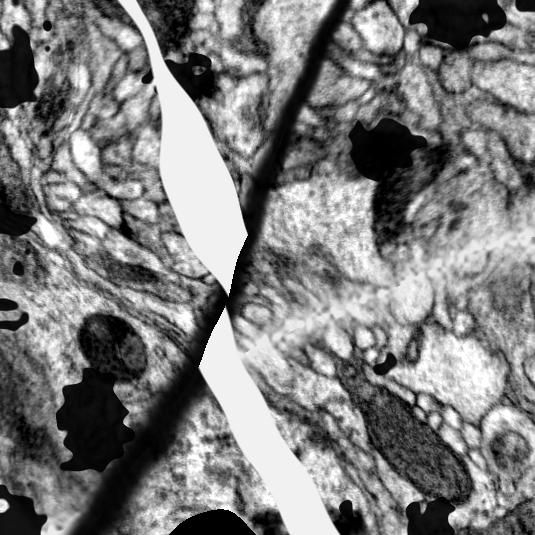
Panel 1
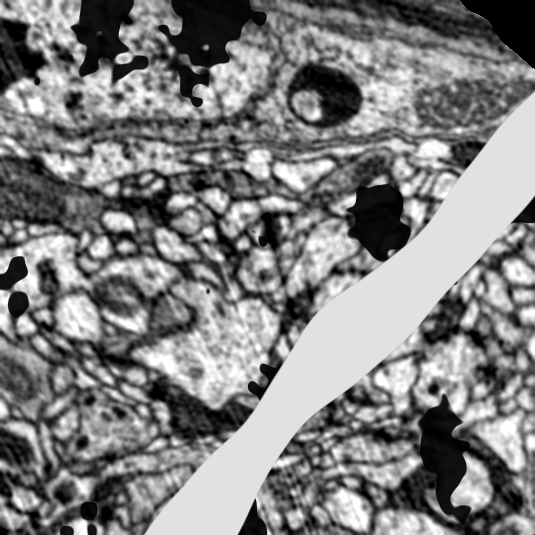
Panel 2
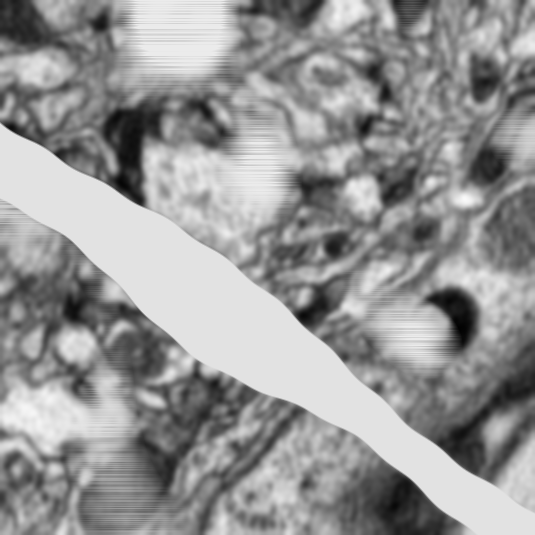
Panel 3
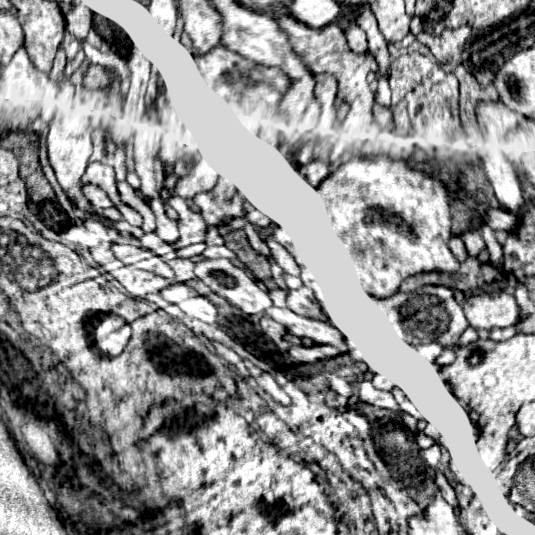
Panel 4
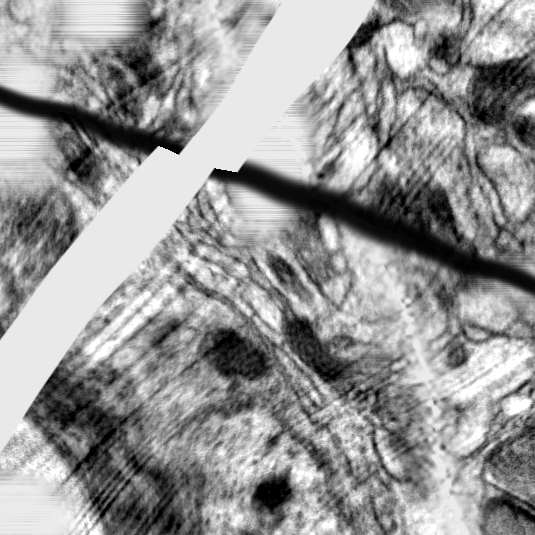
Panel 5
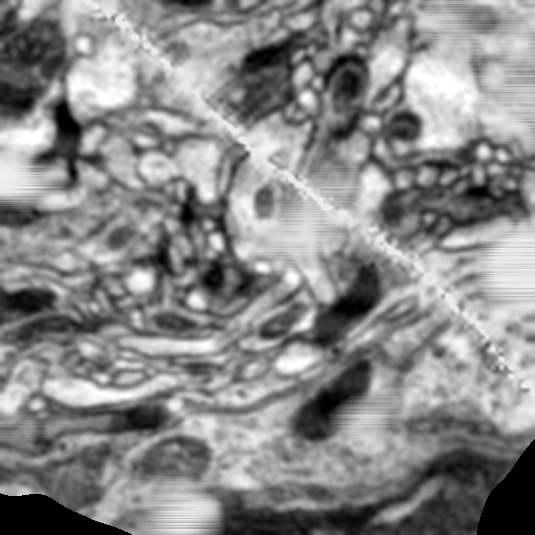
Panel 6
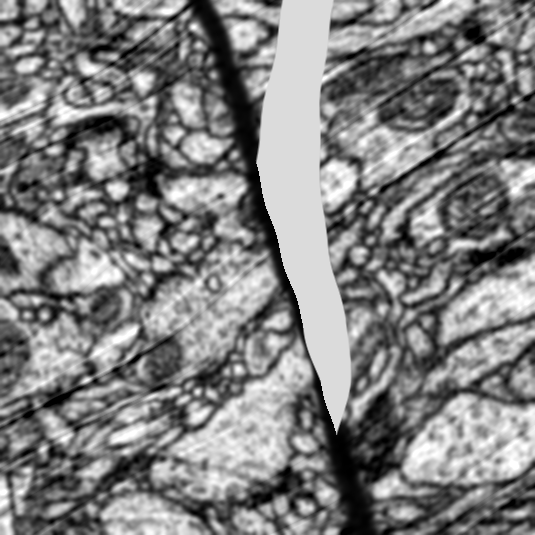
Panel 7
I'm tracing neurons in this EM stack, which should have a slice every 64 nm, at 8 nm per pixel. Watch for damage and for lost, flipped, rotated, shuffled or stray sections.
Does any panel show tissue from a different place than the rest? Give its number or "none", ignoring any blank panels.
7

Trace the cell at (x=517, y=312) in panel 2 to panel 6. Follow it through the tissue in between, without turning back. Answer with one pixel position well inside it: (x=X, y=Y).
(x=90, y=351)

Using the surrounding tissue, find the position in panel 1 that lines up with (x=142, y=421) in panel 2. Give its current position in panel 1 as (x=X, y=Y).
(x=451, y=202)

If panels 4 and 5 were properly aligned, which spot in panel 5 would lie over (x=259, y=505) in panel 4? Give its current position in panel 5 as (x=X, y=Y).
(x=258, y=486)

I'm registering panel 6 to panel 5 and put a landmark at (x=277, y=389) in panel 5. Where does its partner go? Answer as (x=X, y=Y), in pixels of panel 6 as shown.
(x=383, y=355)

